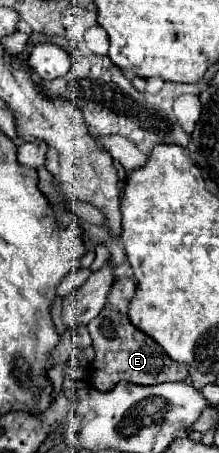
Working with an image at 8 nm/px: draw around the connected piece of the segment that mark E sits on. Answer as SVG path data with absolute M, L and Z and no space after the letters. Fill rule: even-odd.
M118 278L110 292L110 300L106 308L88 324L92 336L92 348L96 350L96 360L92 362L90 370L90 384L100 390L108 392L120 380L132 384L162 384L162 382L178 382L188 376L188 366L182 366L162 350L150 336L140 332L128 318L130 300L136 294L136 282L130 278Z

